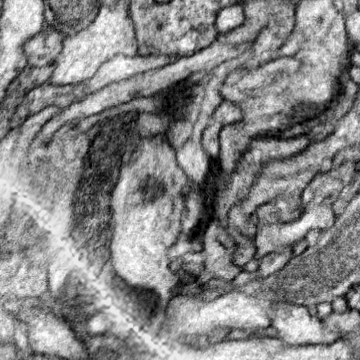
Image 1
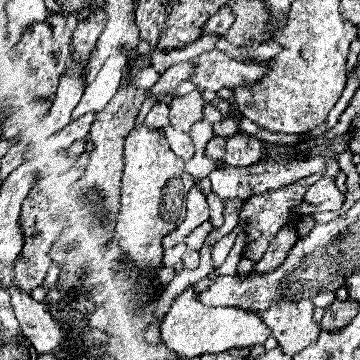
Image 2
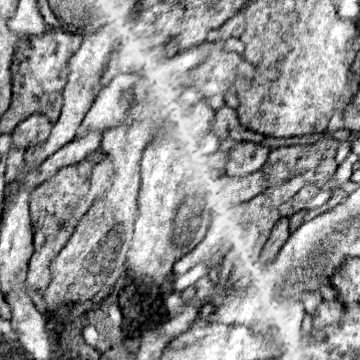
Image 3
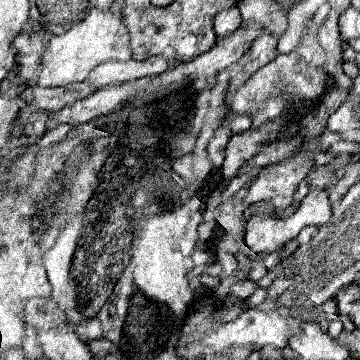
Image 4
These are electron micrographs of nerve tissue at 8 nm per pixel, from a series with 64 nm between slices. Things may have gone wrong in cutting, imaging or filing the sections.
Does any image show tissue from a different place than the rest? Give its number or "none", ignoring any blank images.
none

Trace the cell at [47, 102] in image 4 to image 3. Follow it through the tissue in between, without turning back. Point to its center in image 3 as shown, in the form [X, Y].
[34, 130]

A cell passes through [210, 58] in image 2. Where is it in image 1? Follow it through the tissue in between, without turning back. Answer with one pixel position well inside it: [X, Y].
[244, 83]

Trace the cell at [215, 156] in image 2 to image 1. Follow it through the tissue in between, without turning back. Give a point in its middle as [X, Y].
[211, 142]

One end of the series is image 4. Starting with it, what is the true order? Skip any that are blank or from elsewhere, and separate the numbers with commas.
4, 1, 2, 3

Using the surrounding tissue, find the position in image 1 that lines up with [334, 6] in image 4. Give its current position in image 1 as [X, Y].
[341, 10]

